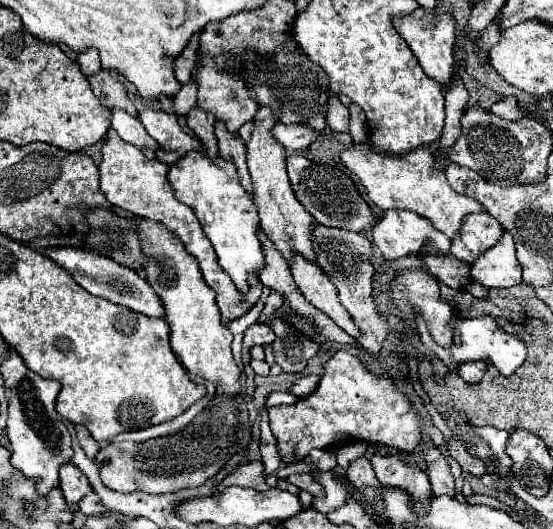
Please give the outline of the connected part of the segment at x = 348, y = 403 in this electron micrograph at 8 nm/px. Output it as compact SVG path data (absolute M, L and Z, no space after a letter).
M337 351L323 367L323 377L317 385L317 389L299 399L293 405L277 405L269 407L269 425L273 431L273 437L277 439L277 451L285 465L303 461L303 457L309 455L311 449L323 449L333 451L337 447L337 441L367 441L367 443L383 443L389 447L395 447L399 451L411 453L421 443L421 427L423 419L413 407L413 403L407 399L405 393L401 393L393 379L389 375L375 375L371 373L363 361L357 355L351 355L349 351Z

